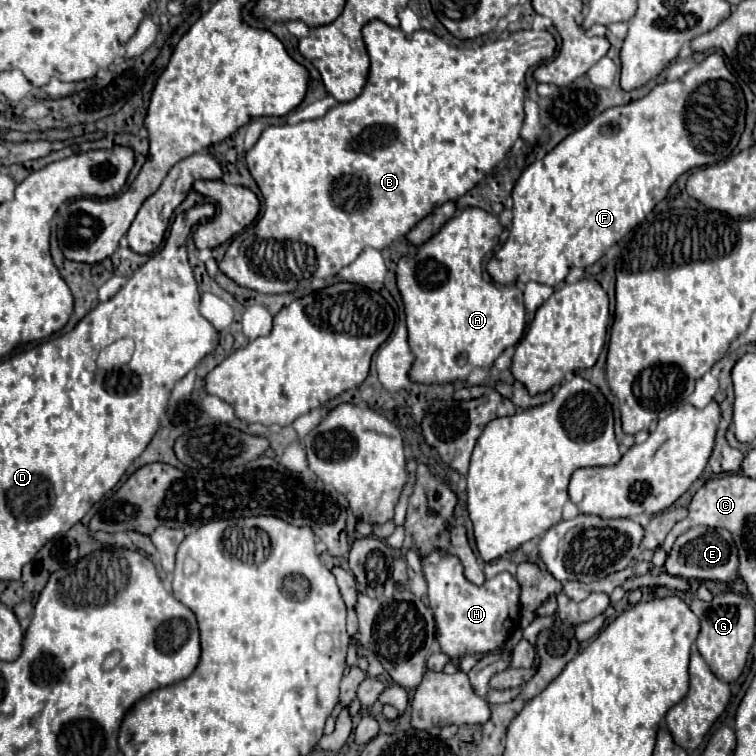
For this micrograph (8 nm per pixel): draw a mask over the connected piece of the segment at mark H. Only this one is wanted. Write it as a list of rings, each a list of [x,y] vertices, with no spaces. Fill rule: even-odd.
[[[438,553],[422,559],[422,569],[428,583],[430,609],[438,625],[440,649],[452,657],[462,659],[472,653],[486,653],[506,643],[510,633],[518,627],[520,619],[520,585],[510,573],[500,573],[484,585],[472,585],[464,577],[460,559],[452,553]]]

